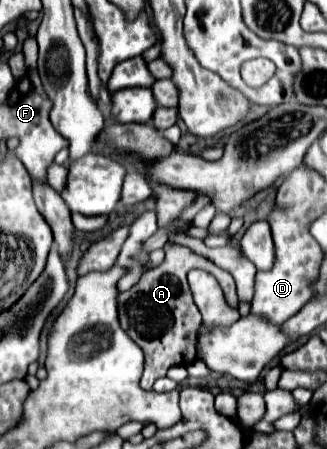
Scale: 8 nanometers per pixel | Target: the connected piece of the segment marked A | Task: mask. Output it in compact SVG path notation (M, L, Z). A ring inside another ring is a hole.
M168 243L164 249L166 249L164 261L152 271L146 271L130 291L118 295L120 325L134 339L134 343L138 343L144 351L146 369L140 379L142 389L152 389L154 381L160 377L166 377L172 365L186 365L196 359L196 331L202 325L202 315L194 305L194 299L186 281L186 273L190 269L198 267L212 273L220 283L220 287L224 289L226 303L232 309L238 309L236 285L228 271L220 269L204 255L194 253L190 247Z

